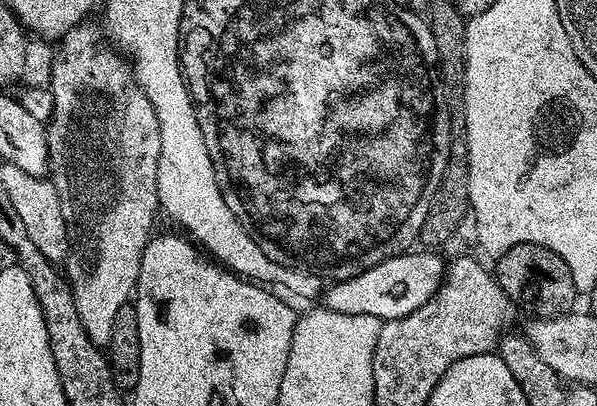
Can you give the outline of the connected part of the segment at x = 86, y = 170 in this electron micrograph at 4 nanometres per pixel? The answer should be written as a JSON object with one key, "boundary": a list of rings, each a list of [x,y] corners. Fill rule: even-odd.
{"boundary":[[[81,47],[77,55],[69,51],[58,50],[53,56],[53,74],[51,90],[53,89],[53,120],[47,123],[47,138],[49,140],[49,163],[51,164],[51,181],[57,187],[59,201],[63,209],[65,224],[69,230],[71,250],[67,256],[69,271],[67,270],[67,282],[73,290],[75,309],[87,329],[87,333],[94,337],[108,336],[110,329],[115,325],[115,313],[123,304],[130,302],[131,296],[137,290],[137,278],[139,277],[139,265],[143,261],[143,249],[148,245],[153,227],[153,210],[158,210],[157,201],[157,162],[161,152],[161,134],[159,123],[155,117],[153,106],[144,91],[137,86],[131,67],[124,58],[116,54],[109,55],[106,59],[97,59],[97,51],[93,47]]]}

